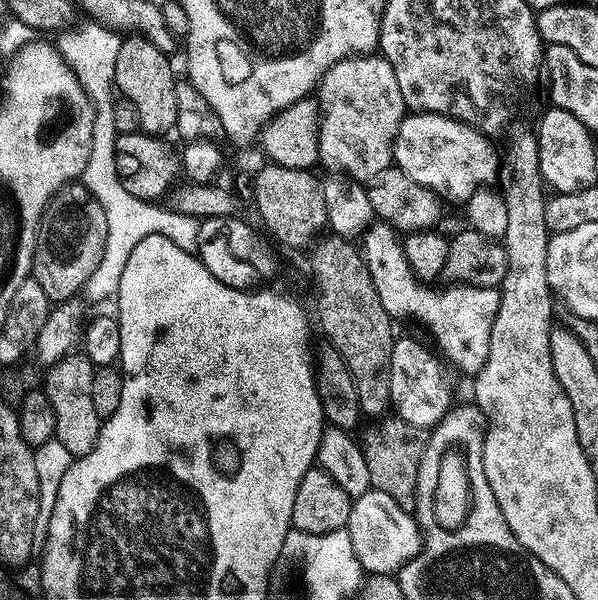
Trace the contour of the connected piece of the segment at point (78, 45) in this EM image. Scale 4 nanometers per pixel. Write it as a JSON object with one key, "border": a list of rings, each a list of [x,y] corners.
{"border":[[[94,19],[84,20],[81,22],[78,20],[60,30],[56,34],[55,44],[61,52],[61,57],[72,66],[77,78],[81,80],[85,93],[88,94],[97,111],[91,139],[91,159],[87,159],[83,183],[89,188],[91,195],[95,195],[95,199],[107,215],[107,243],[104,245],[103,257],[98,267],[85,284],[83,297],[93,303],[99,303],[116,296],[119,278],[123,275],[127,259],[141,239],[166,237],[183,251],[194,254],[199,243],[201,221],[193,215],[176,213],[174,209],[164,204],[139,199],[131,195],[127,187],[123,187],[115,167],[115,143],[118,132],[113,114],[115,59],[119,59],[122,38]]]}

